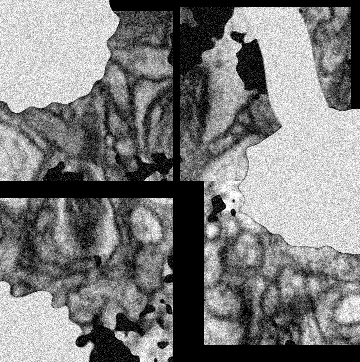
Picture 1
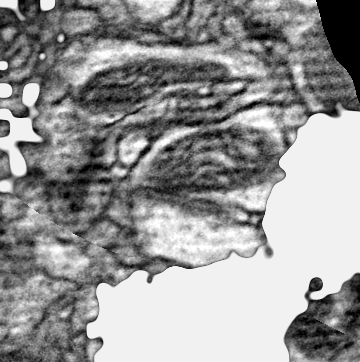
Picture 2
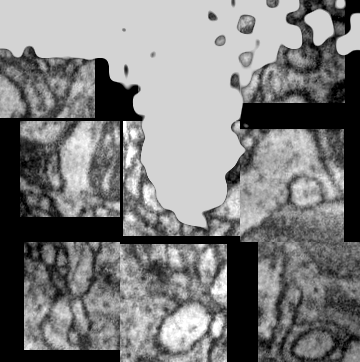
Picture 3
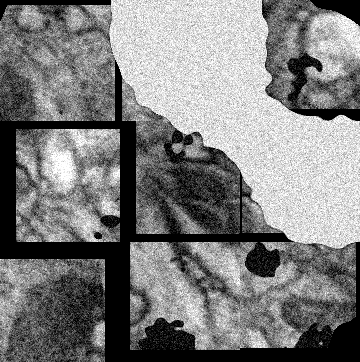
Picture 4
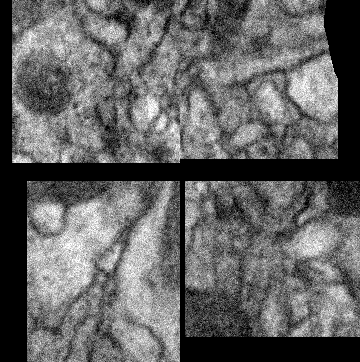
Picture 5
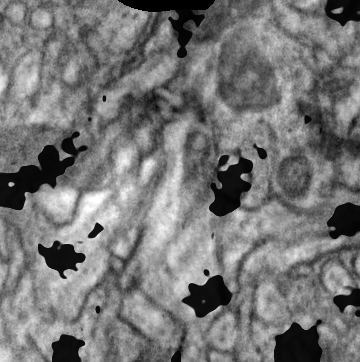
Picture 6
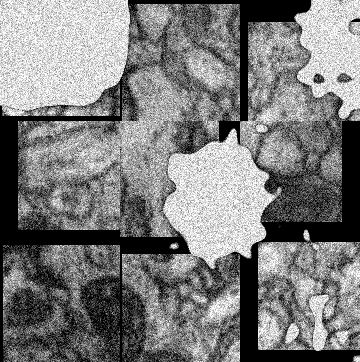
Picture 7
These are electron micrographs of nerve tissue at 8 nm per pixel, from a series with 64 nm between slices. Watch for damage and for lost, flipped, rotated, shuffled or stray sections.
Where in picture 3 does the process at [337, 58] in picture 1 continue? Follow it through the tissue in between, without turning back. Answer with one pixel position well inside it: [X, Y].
[303, 57]

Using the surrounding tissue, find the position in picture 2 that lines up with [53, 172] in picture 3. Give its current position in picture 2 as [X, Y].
[80, 41]

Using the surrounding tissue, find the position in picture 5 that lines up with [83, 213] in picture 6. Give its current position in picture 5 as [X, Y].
[69, 224]

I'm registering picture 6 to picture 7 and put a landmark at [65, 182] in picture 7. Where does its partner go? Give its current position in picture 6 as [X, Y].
[306, 192]

